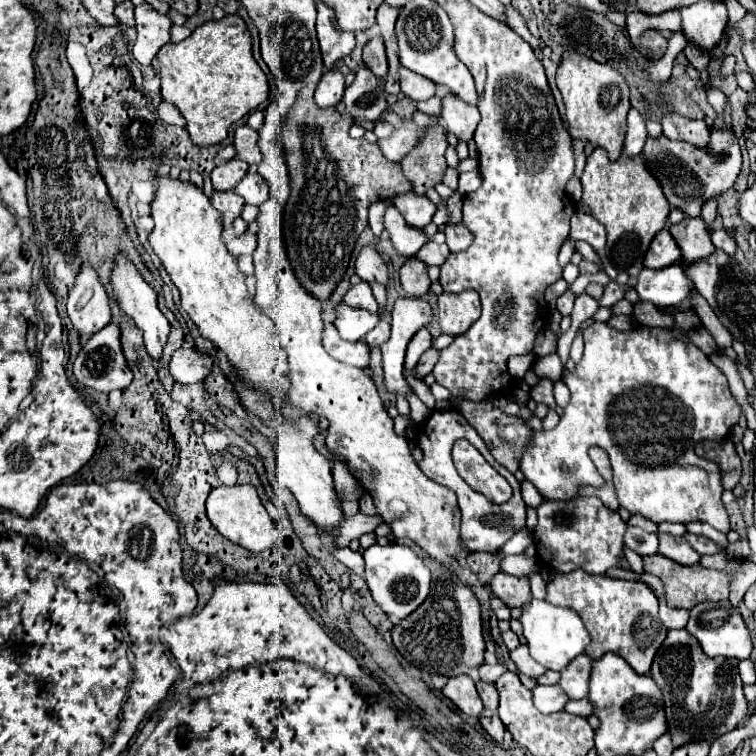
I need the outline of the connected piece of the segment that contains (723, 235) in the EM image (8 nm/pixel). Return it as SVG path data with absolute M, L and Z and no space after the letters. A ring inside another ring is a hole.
M715 230L715 232L711 234L711 240L713 240L715 248L725 250L729 256L733 256L735 250L737 250L737 244L735 244L735 240L727 234L727 230Z

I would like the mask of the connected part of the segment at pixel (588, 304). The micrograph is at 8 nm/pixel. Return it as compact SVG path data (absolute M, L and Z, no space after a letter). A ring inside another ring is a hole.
M587 294L577 296L575 308L573 308L573 312L571 312L571 320L573 320L573 322L571 322L571 328L569 328L569 330L577 332L577 328L581 326L581 322L589 320L589 318L597 312L597 308L599 308L599 304L597 304L595 298L591 298L591 296L587 296Z

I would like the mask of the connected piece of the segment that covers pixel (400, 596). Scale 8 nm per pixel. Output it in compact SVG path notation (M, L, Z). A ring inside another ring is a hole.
M391 542L387 546L373 544L363 552L363 558L365 582L371 590L373 600L385 614L393 618L405 618L409 616L409 612L417 610L417 606L421 606L421 602L427 598L431 586L431 572L409 546L397 542Z

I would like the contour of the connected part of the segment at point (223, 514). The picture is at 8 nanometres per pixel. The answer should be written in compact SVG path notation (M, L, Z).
M217 486L207 498L207 516L211 524L233 544L239 544L251 552L263 552L281 540L277 524L261 504L255 486Z

